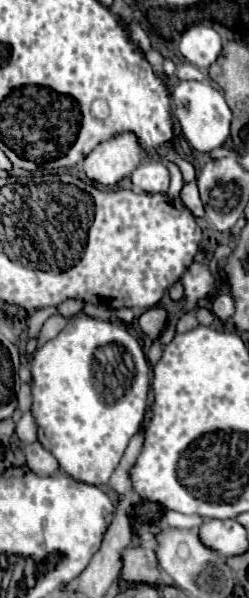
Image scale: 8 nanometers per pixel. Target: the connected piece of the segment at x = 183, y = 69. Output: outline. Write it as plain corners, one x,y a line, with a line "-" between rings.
187,61
185,63
179,63
177,65
177,77
183,81
183,79
197,79
197,81
203,81
203,79
207,79
209,75
207,73
203,73
203,71
199,71
195,65
189,65

